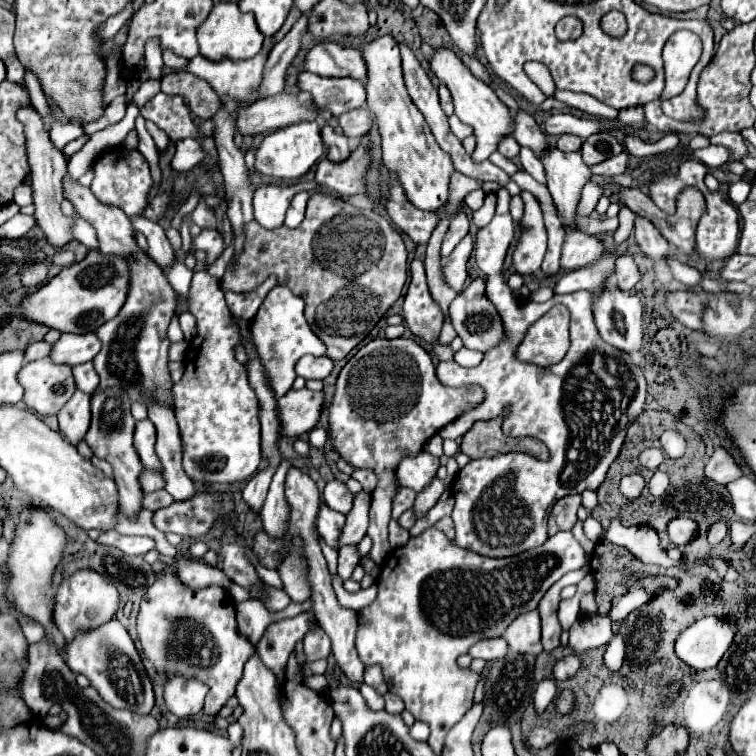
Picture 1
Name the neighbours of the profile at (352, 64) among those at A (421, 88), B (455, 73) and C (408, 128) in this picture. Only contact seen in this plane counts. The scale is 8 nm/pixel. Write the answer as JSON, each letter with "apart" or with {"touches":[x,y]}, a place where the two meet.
{"A":"apart","B":"apart","C":{"touches":[364,64]}}

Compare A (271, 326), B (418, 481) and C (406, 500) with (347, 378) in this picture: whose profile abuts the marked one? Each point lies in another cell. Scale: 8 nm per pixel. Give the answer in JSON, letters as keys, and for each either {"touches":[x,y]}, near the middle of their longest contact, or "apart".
{"A":"apart","B":{"touches":[398,462]},"C":{"touches":[391,502]}}

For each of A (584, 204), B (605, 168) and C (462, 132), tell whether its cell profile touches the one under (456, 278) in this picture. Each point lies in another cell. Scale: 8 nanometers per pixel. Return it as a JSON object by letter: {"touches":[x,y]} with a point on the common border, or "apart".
{"A":"apart","B":"apart","C":"apart"}

